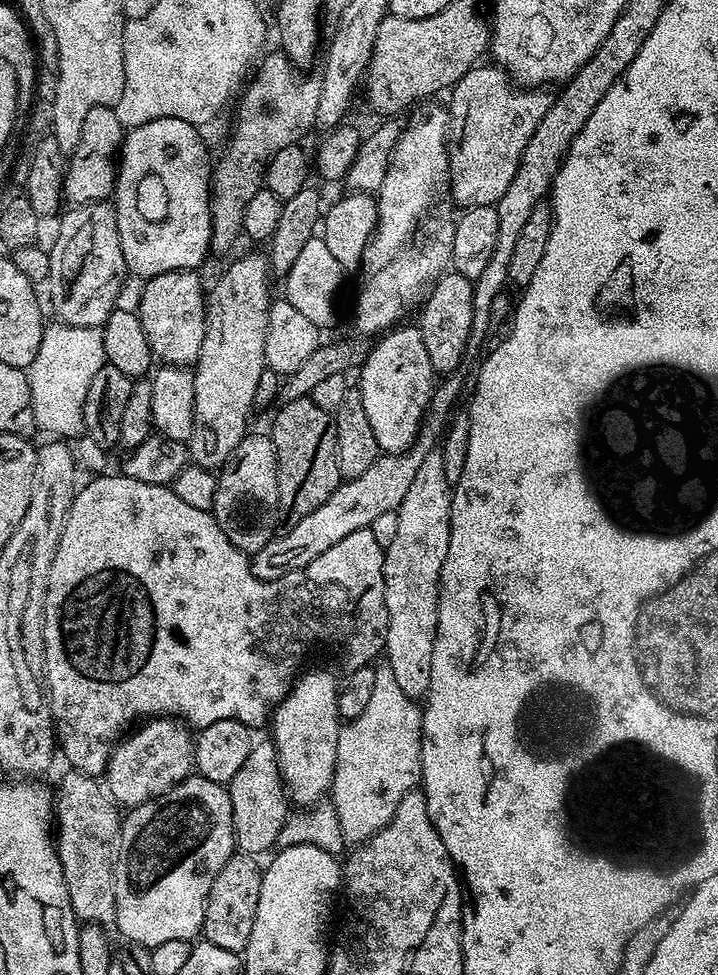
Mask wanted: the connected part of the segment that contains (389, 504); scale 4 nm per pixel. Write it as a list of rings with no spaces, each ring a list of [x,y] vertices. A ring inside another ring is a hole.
[[[448,374],[441,380],[444,381],[441,384],[439,381],[433,387],[432,400],[424,413],[424,423],[420,425],[420,433],[416,435],[411,448],[407,452],[377,456],[374,463],[361,476],[341,482],[334,490],[334,494],[330,494],[330,498],[322,502],[318,510],[306,514],[306,518],[302,518],[298,526],[273,536],[270,542],[266,542],[266,546],[262,546],[262,550],[251,553],[252,573],[256,577],[260,580],[277,580],[293,570],[302,570],[302,566],[314,562],[318,554],[330,550],[330,546],[336,545],[337,542],[342,542],[346,534],[354,534],[354,530],[371,528],[378,514],[395,512],[402,506],[402,498],[406,498],[406,493],[410,491],[414,477],[418,474],[418,466],[422,466],[422,458],[437,451],[454,412],[452,403],[459,396],[460,387],[464,384],[460,374]]]

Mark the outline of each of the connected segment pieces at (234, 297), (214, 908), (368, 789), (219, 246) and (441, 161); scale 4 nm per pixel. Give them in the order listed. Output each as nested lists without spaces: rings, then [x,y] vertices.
[[[248,252],[240,256],[224,274],[217,278],[216,285],[206,292],[206,338],[202,338],[200,357],[194,365],[194,430],[188,439],[188,454],[191,463],[200,468],[219,470],[232,457],[238,442],[249,431],[248,415],[254,412],[254,390],[258,390],[258,378],[266,370],[266,326],[268,312],[272,309],[273,293],[268,293],[270,265],[267,255]]]
[[[234,854],[218,870],[214,886],[204,911],[202,936],[205,941],[230,952],[243,953],[246,942],[250,942],[250,930],[254,930],[254,914],[258,914],[258,890],[262,886],[262,864],[254,856]]]
[[[387,666],[377,667],[374,674],[374,691],[370,702],[366,705],[366,710],[362,710],[358,719],[345,723],[338,734],[330,803],[336,812],[338,826],[342,826],[342,834],[349,845],[362,845],[374,834],[382,831],[394,816],[398,802],[402,802],[406,793],[413,791],[421,783],[420,751],[422,750],[422,726],[425,722],[421,705],[410,699],[398,687],[394,670],[390,670]]]
[[[273,50],[264,61],[257,63],[255,65],[254,71],[251,73],[250,79],[247,81],[248,89],[244,92],[244,97],[240,100],[240,105],[236,108],[236,125],[232,128],[232,137],[228,140],[228,152],[224,152],[220,156],[220,161],[215,161],[213,170],[212,170],[212,233],[210,234],[210,249],[213,253],[216,252],[220,256],[224,256],[232,247],[236,244],[236,238],[241,237],[241,234],[244,232],[244,222],[243,216],[246,214],[246,208],[248,207],[251,198],[254,194],[257,194],[261,188],[264,187],[264,175],[266,170],[270,166],[270,162],[274,158],[274,154],[278,154],[278,150],[286,150],[286,146],[291,144],[300,144],[303,141],[303,136],[307,134],[308,131],[313,131],[316,114],[318,112],[318,94],[320,93],[320,78],[319,75],[313,74],[313,76],[304,76],[305,74],[301,69],[297,68],[296,65],[289,62],[287,56],[281,54],[279,51]]]
[[[447,107],[428,108],[412,125],[405,127],[401,131],[398,142],[392,151],[390,158],[390,166],[386,170],[386,178],[382,181],[379,192],[375,193],[376,201],[376,229],[370,238],[370,242],[366,246],[366,250],[360,259],[358,275],[360,281],[356,284],[356,313],[352,316],[352,324],[361,332],[361,337],[367,338],[371,332],[375,334],[383,333],[385,330],[391,329],[397,323],[399,316],[404,316],[412,307],[421,303],[422,297],[431,289],[432,285],[444,275],[446,269],[452,262],[452,251],[454,250],[454,230],[458,219],[458,208],[452,198],[452,175],[450,174],[450,166],[448,165],[448,130],[450,127],[450,117]]]

